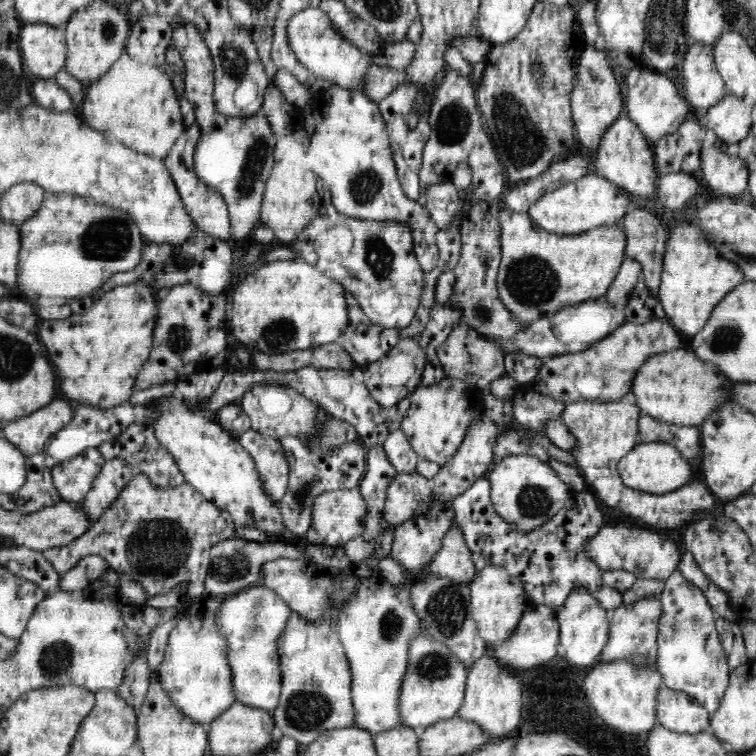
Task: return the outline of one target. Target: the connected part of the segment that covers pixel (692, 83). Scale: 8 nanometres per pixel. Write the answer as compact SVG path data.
M698 43L687 46L683 59L684 98L694 113L704 116L728 93L714 64L713 45Z

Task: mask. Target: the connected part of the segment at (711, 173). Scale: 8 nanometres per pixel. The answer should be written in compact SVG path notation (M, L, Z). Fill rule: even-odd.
M718 146L702 148L699 152L702 174L708 186L728 196L746 194L748 185L746 163L738 156L730 156Z

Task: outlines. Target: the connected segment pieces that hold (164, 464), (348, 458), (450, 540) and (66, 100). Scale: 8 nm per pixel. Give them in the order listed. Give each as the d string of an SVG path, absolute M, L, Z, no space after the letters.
M131 424L114 440L101 442L97 449L105 461L110 460L110 458L125 460L135 471L135 474L145 474L155 487L174 488L185 482L184 475L179 471L178 465L171 454L164 447L160 446L155 438L151 425Z
M282 437L279 443L289 464L286 492L279 502L285 530L303 536L311 527L311 505L315 497L333 490L350 490L359 486L366 472L366 449L360 442L345 443L334 451L310 451L299 437Z
M454 520L453 526L445 534L441 549L429 564L431 574L450 578L450 581L458 585L470 584L476 572L472 557L473 553L468 548L464 535Z
M55 77L32 79L31 95L35 104L54 112L73 112L74 105L67 90L58 85Z

